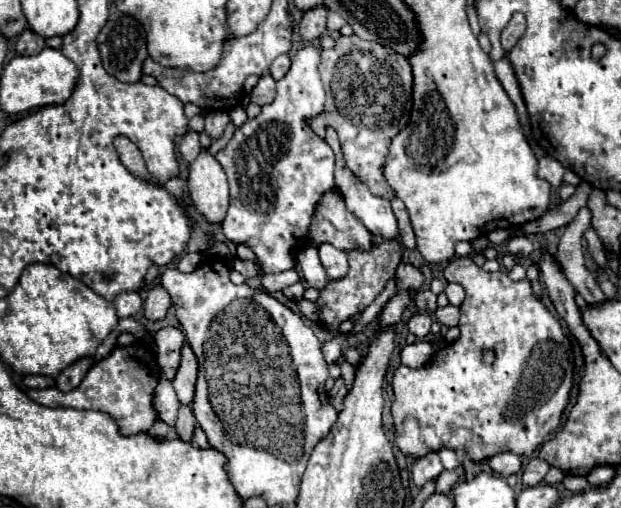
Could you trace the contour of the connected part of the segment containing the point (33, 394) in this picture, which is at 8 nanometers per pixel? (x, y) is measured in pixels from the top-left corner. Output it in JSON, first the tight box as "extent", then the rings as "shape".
{"extent":[26,343,160,437],"shape":[[[134,343],[128,347],[114,347],[108,357],[90,367],[82,383],[64,393],[56,387],[52,389],[28,389],[26,395],[46,407],[72,407],[72,409],[96,409],[108,413],[116,425],[120,435],[132,437],[138,433],[146,433],[156,421],[158,411],[152,407],[152,395],[156,391],[156,383],[160,383],[160,365],[156,363],[156,355],[144,343]]]}

